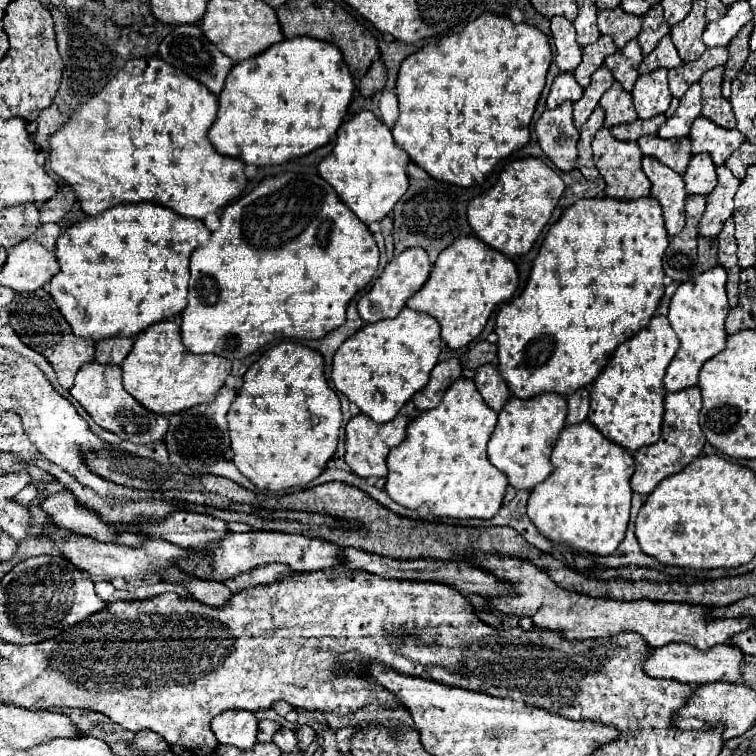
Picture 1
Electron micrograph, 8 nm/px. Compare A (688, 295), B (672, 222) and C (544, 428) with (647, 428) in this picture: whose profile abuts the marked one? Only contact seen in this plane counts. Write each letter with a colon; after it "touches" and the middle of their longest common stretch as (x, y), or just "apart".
A: touches (674, 354)
B: apart
C: apart

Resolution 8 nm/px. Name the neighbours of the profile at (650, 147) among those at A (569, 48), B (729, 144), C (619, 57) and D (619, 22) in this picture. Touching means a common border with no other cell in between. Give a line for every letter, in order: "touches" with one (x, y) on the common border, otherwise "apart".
A: apart
B: touches (691, 145)
C: apart
D: apart

